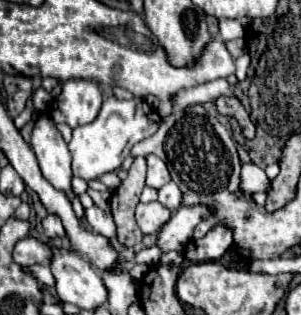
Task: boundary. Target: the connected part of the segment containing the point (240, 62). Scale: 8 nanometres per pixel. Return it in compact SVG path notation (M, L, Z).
M245 53L235 61L235 65L237 65L237 71L235 71L235 75L237 75L237 79L239 81L243 81L245 77L247 77L247 71L251 64L251 58L248 53Z

